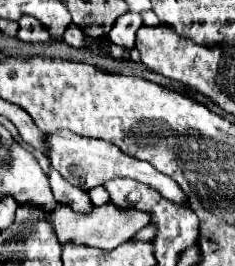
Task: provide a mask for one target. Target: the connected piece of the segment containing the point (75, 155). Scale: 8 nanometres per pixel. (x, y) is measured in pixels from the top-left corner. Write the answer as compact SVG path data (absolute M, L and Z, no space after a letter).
M57 131L57 133L51 133L51 135L45 137L45 145L47 145L45 155L51 161L51 165L63 175L63 179L71 181L75 187L79 187L83 191L91 191L93 187L103 185L105 181L115 179L115 177L131 177L131 179L137 179L137 181L143 181L143 183L151 185L165 199L173 201L173 203L187 203L187 197L179 189L179 185L175 185L173 179L159 173L147 161L131 159L129 155L119 151L119 147L115 147L113 143L101 141L101 139L91 139L91 137L81 137L81 135L75 135L71 131Z

